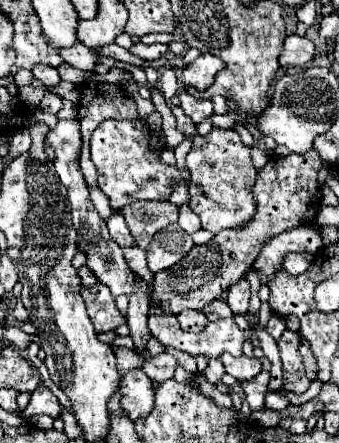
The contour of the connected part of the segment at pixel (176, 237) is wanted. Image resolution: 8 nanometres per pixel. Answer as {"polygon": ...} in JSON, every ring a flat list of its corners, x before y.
{"polygon":[[178,224,166,226,152,238,152,242,146,248,150,270,160,272,160,270,172,268,176,262,180,262,190,252,192,246,194,242,190,234,184,232]]}

